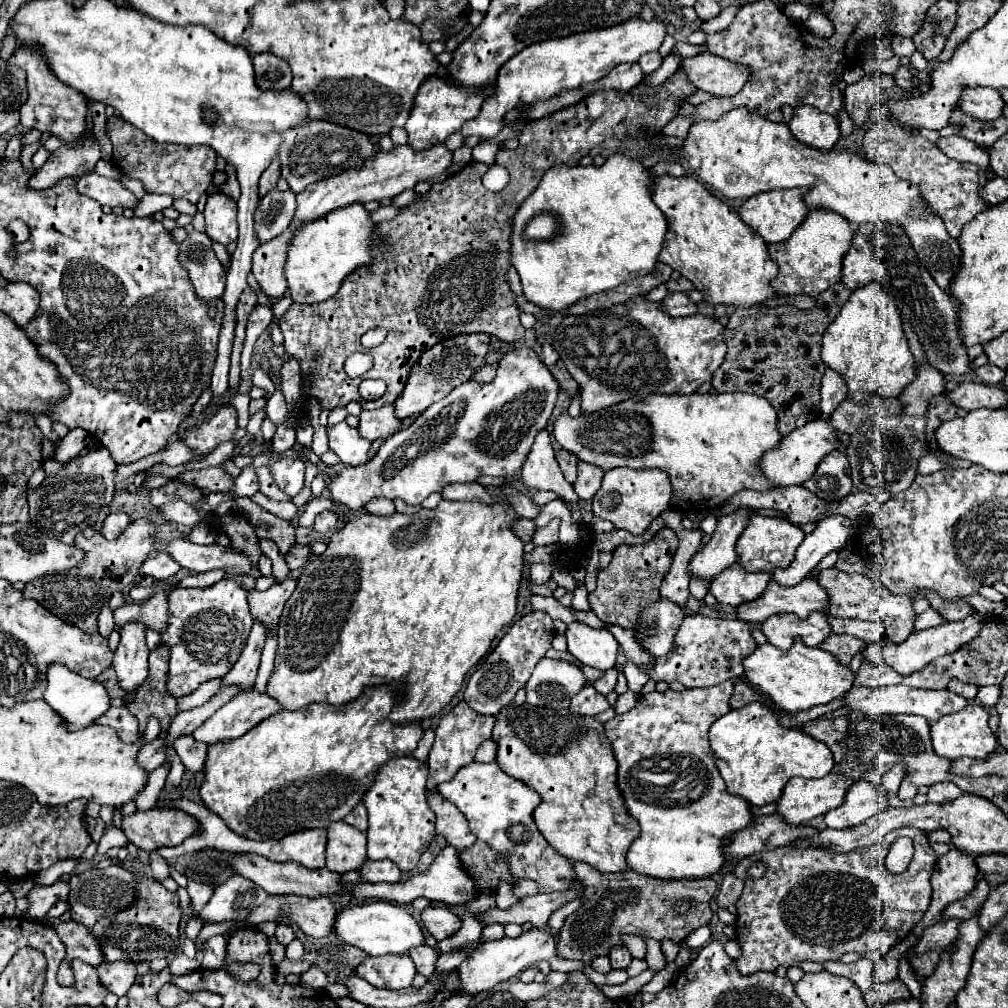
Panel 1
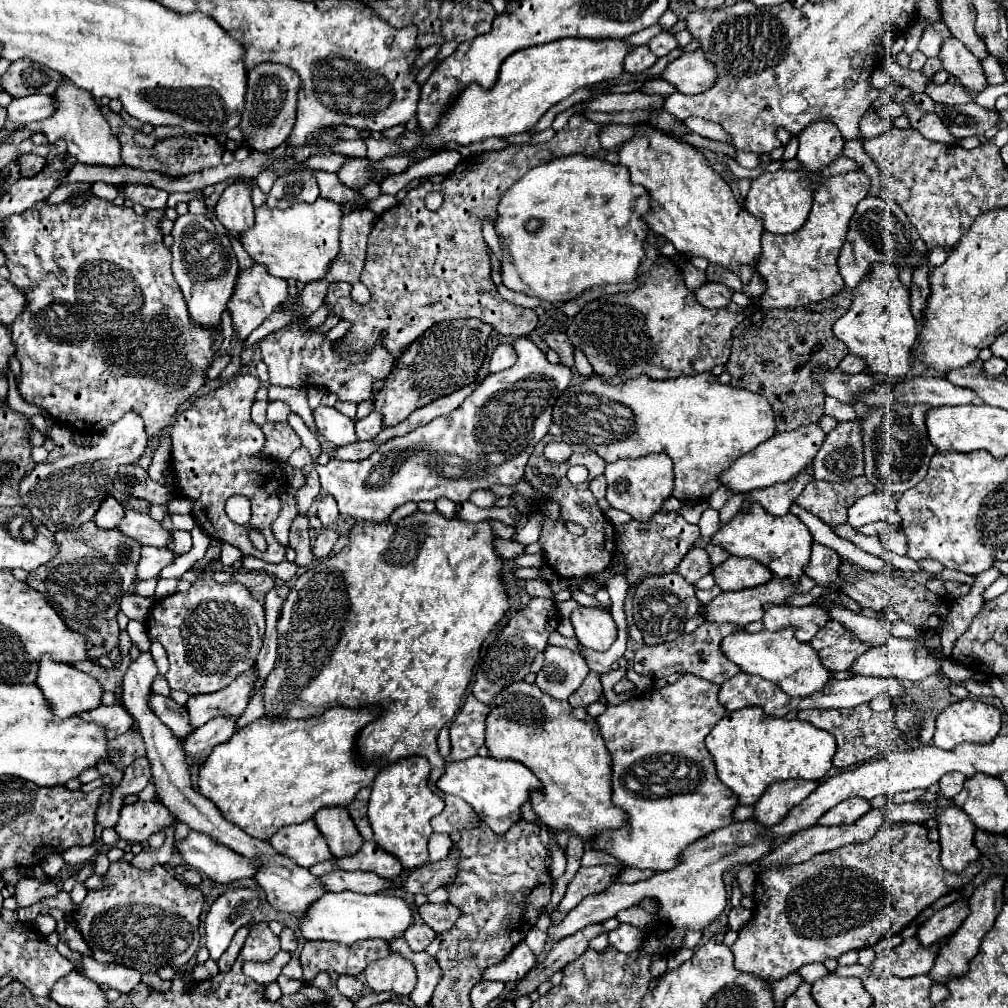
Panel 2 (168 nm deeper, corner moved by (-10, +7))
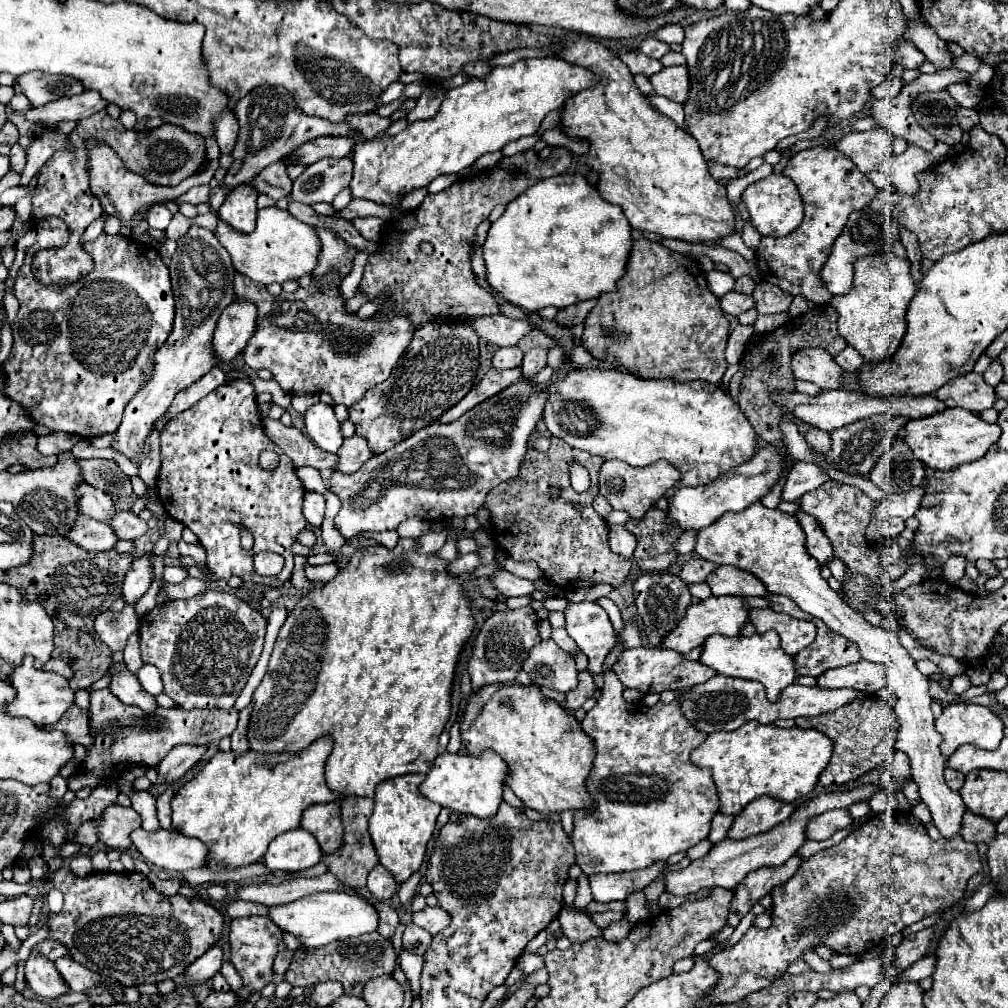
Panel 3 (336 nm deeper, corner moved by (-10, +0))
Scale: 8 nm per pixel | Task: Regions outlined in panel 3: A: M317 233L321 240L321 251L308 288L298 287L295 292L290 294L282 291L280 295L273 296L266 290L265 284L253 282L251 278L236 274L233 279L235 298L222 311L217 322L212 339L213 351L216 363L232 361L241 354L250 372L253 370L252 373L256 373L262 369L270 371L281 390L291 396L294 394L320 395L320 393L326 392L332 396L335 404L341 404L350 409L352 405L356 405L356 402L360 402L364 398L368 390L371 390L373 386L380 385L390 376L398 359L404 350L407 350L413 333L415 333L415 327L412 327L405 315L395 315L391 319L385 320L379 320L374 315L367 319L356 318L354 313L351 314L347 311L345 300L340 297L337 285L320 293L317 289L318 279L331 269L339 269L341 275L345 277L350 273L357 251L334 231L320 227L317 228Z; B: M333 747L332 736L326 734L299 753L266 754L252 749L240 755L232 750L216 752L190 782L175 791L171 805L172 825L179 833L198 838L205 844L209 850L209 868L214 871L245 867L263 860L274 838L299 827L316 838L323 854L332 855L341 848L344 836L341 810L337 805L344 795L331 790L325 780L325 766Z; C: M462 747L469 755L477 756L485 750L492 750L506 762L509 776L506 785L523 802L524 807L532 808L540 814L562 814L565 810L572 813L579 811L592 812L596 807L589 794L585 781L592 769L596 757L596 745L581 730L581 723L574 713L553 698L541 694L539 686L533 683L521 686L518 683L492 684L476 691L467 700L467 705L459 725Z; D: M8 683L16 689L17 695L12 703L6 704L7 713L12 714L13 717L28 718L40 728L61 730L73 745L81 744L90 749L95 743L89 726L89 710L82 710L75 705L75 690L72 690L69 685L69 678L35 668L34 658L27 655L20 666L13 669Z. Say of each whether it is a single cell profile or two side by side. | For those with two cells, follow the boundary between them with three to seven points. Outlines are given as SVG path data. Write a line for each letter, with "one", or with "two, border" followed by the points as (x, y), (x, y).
A: two, border (235, 297), (249, 300), (256, 307), (255, 332), (245, 344), (241, 353)
B: two, border (336, 802), (329, 801), (309, 805), (301, 813), (300, 826)
C: one
D: two, border (75, 705), (57, 721), (43, 727)

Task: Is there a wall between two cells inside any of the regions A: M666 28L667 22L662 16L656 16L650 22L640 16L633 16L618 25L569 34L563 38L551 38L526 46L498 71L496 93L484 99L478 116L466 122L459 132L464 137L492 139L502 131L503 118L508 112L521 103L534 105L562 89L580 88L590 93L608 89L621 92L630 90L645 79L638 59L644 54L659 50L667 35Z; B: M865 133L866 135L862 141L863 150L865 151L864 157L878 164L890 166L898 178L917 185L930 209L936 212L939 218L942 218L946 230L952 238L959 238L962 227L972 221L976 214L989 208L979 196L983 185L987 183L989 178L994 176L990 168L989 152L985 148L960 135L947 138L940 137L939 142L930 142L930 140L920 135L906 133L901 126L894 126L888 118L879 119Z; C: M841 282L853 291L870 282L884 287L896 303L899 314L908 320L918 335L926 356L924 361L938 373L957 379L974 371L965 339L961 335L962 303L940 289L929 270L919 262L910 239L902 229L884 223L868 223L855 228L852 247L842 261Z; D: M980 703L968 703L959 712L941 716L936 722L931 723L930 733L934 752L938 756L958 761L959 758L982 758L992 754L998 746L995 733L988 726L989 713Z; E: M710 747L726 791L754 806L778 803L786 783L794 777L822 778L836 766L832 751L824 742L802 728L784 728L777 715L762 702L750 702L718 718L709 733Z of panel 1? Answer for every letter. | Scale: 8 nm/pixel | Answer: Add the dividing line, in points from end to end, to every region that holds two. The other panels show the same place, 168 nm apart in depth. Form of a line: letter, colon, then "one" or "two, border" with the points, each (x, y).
A: two, border (637, 63), (618, 63), (599, 80), (587, 82), (580, 87)
B: two, border (934, 144), (948, 157), (955, 161), (974, 164), (989, 177)
C: one
D: one
E: one

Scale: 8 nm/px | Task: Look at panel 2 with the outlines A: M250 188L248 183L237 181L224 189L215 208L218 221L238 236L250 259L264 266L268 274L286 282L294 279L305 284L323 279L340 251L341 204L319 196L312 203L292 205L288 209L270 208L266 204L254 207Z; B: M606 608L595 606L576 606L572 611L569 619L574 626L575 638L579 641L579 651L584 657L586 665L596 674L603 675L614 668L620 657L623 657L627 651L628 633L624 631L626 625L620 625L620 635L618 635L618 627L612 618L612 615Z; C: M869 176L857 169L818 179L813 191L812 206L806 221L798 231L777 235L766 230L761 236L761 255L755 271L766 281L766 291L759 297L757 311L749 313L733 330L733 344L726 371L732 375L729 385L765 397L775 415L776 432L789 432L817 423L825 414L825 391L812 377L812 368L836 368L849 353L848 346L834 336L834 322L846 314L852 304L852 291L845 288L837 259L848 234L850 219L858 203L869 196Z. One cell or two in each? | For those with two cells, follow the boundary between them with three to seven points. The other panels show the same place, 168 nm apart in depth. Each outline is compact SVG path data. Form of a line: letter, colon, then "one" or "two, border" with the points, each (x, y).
A: two, border (255, 207), (253, 224), (237, 235)
B: two, border (618, 635), (609, 647), (603, 651), (589, 648), (581, 643), (579, 644)
C: two, border (845, 289), (805, 306), (791, 308), (774, 307), (771, 309), (758, 307)

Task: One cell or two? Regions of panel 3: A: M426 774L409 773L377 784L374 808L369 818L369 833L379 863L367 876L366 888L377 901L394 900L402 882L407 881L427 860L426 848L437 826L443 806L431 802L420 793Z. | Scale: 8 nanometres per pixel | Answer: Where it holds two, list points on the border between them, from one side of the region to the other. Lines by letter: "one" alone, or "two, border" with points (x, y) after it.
A: two, border (379, 862), (390, 874), (399, 885)

